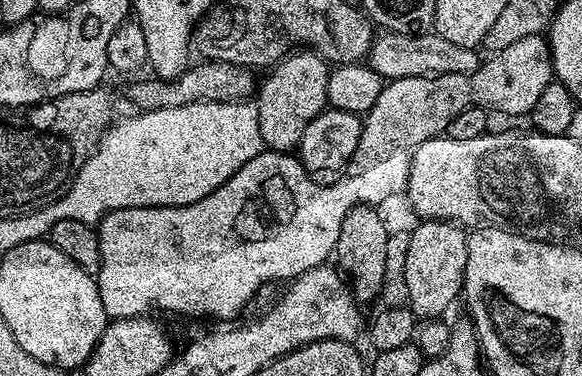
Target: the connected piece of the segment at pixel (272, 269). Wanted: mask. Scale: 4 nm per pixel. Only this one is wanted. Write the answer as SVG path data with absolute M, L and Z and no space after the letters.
M537 34L525 36L521 40L509 44L509 48L494 51L490 57L491 59L488 62L487 59L480 61L478 68L471 74L432 74L421 78L390 79L384 85L381 96L377 96L377 104L373 104L373 108L367 111L363 118L363 131L359 137L357 152L353 152L353 156L347 162L346 166L343 167L338 177L331 180L336 180L336 182L320 180L318 177L308 174L303 163L299 161L294 153L264 149L262 154L253 156L253 160L249 160L249 164L245 164L234 176L229 180L225 180L225 184L221 184L216 190L209 192L209 196L205 196L193 204L185 204L184 206L121 208L120 210L109 212L97 223L99 243L101 244L101 264L99 265L97 281L99 283L99 291L101 292L101 304L105 308L108 319L141 318L155 312L151 310L176 310L177 313L188 314L191 318L235 318L246 308L247 301L266 282L284 281L283 283L286 283L288 280L300 278L302 274L309 272L313 268L324 265L330 259L327 257L332 257L335 254L335 245L341 236L341 224L345 224L345 216L349 216L351 209L354 206L378 207L380 205L379 202L389 201L394 194L402 195L407 189L413 152L421 144L425 144L425 140L440 137L446 131L447 125L453 120L453 116L457 116L457 112L461 112L470 106L482 106L488 112L496 110L499 114L530 115L531 110L537 102L537 98L541 96L541 92L545 90L547 84L553 78L548 39Z

